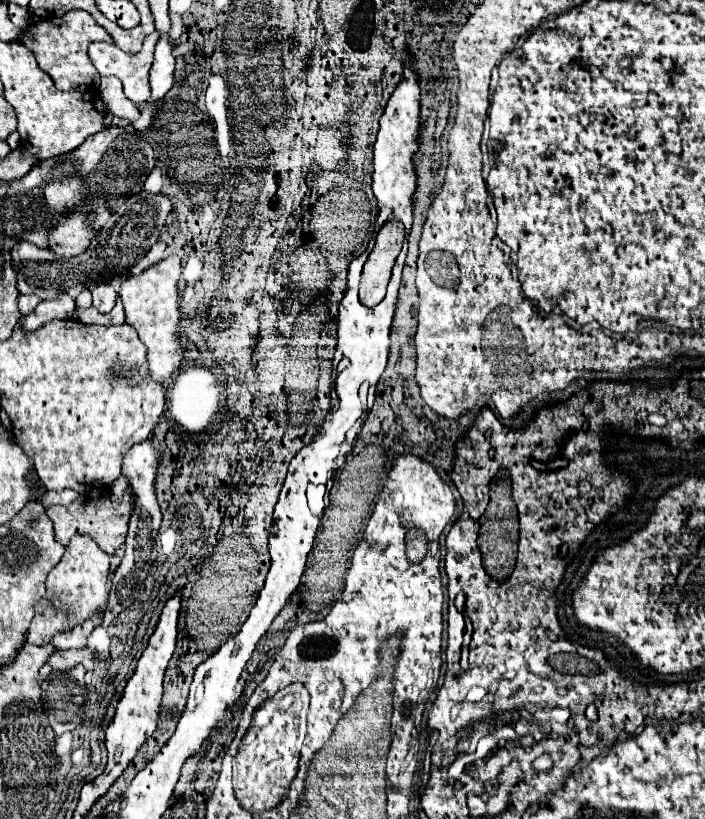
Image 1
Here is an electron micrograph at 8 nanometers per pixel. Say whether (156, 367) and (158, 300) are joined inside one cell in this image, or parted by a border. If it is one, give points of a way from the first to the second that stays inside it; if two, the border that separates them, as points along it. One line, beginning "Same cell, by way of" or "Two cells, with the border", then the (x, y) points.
Same cell, by way of (163, 334)

